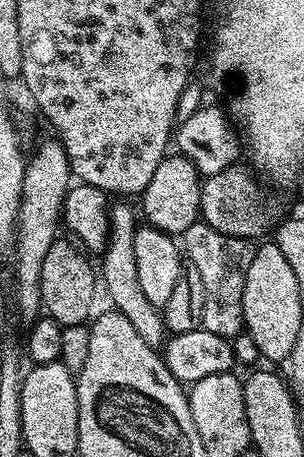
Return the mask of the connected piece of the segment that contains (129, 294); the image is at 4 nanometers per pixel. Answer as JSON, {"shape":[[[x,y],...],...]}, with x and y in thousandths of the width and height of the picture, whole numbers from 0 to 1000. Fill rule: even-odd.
{"shape":[[[372,444],[355,468],[355,536],[342,543],[336,567],[322,578],[322,604],[336,615],[336,639],[368,654],[365,672],[414,687],[414,698],[454,722],[454,733],[480,740],[503,761],[536,764],[546,720],[530,676],[507,672],[467,643],[467,624],[454,619],[454,580],[441,573],[441,512],[454,497],[454,464],[431,455],[431,444]]]}

